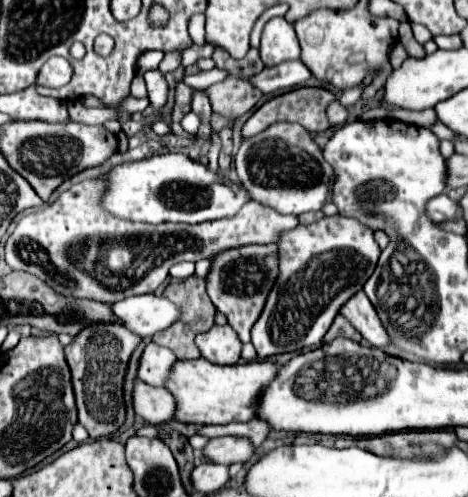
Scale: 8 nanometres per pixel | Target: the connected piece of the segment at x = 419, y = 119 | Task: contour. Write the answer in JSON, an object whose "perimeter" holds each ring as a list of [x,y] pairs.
{"perimeter":[[[393,108],[391,110],[391,118],[397,118],[397,120],[407,122],[407,124],[415,124],[415,126],[429,128],[435,122],[435,110],[413,112],[413,110],[403,110],[403,108]]]}

